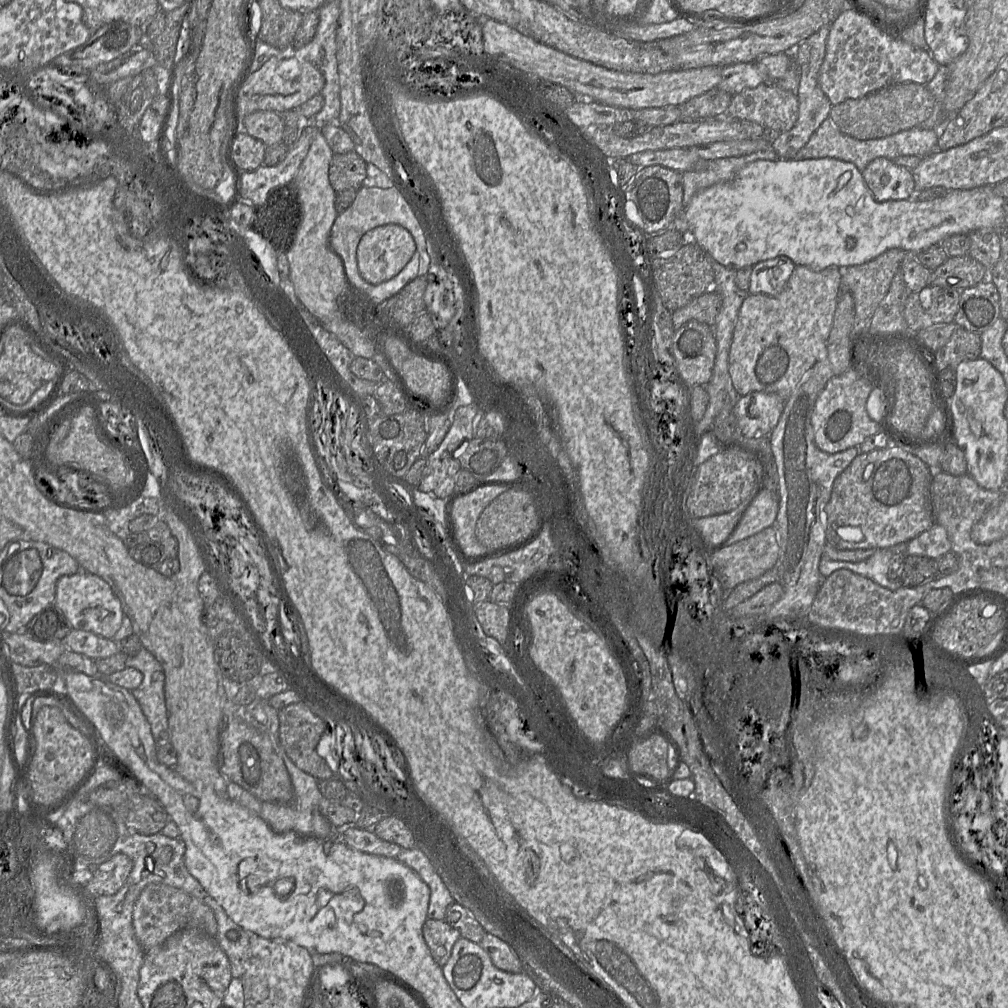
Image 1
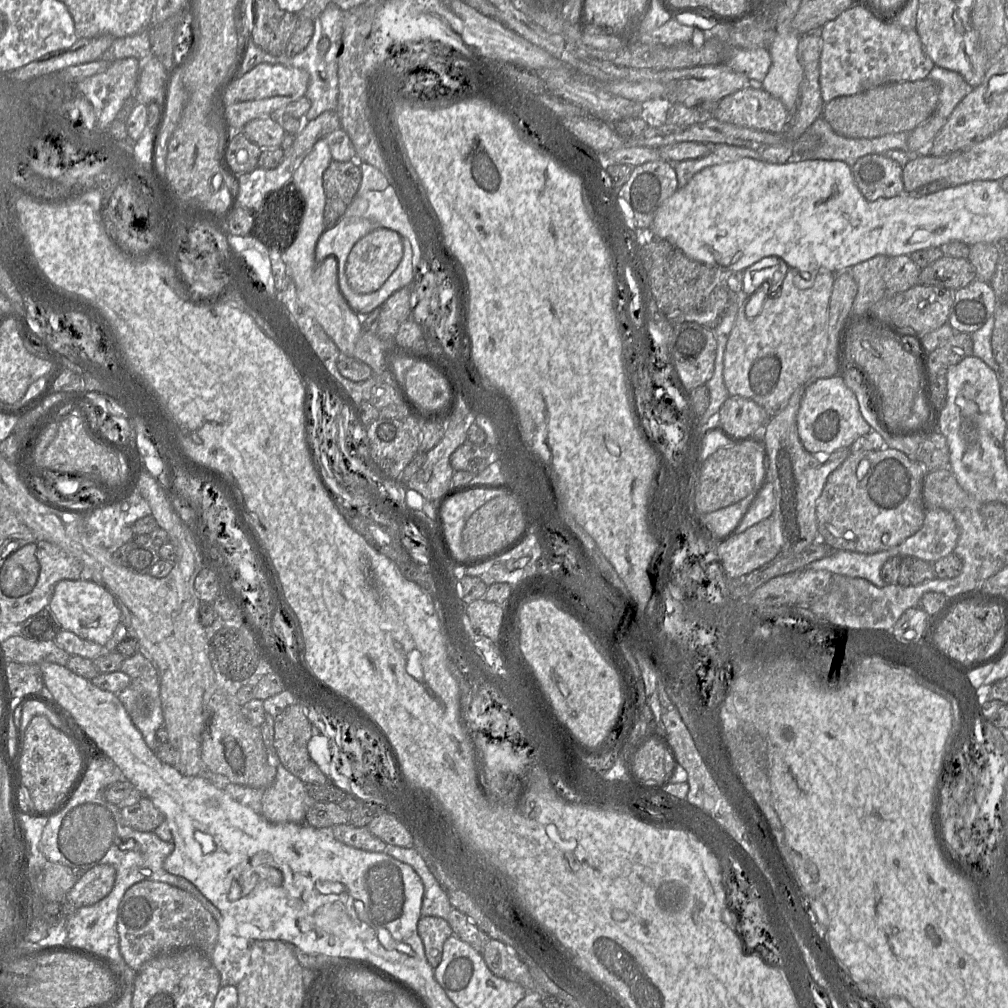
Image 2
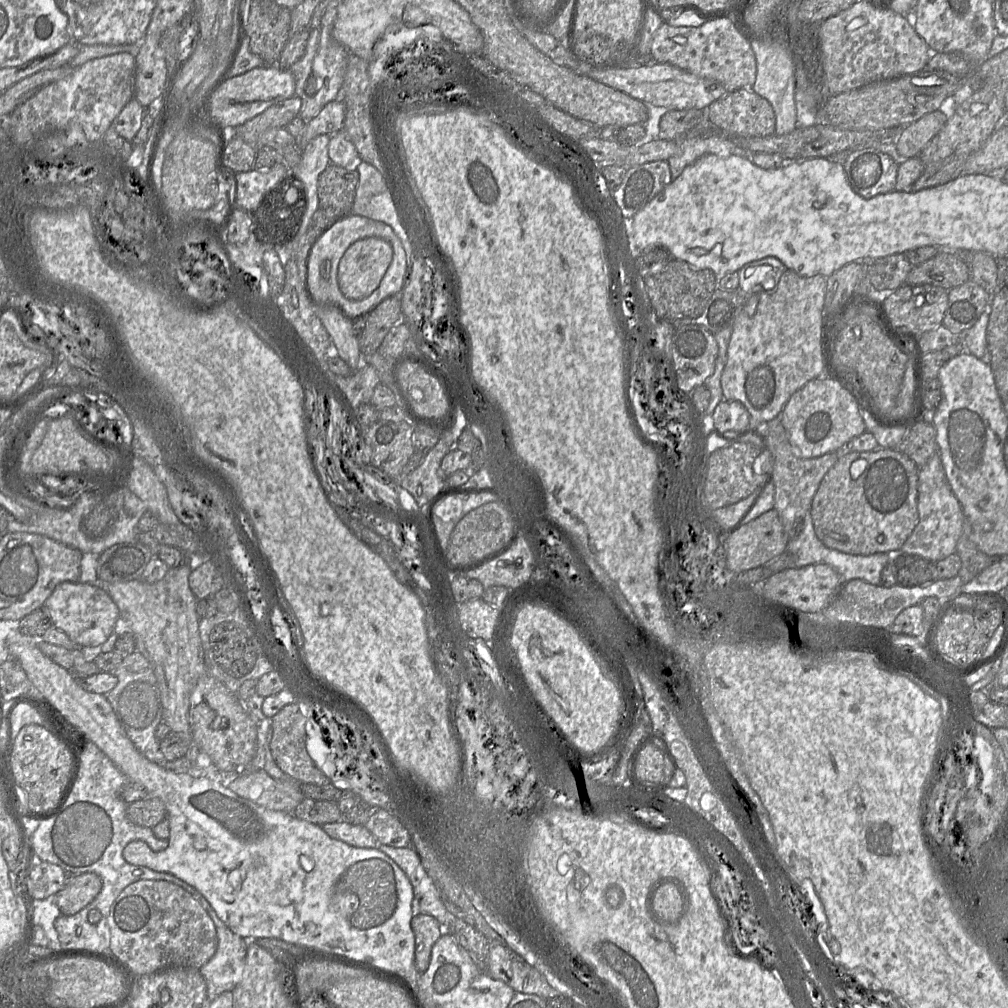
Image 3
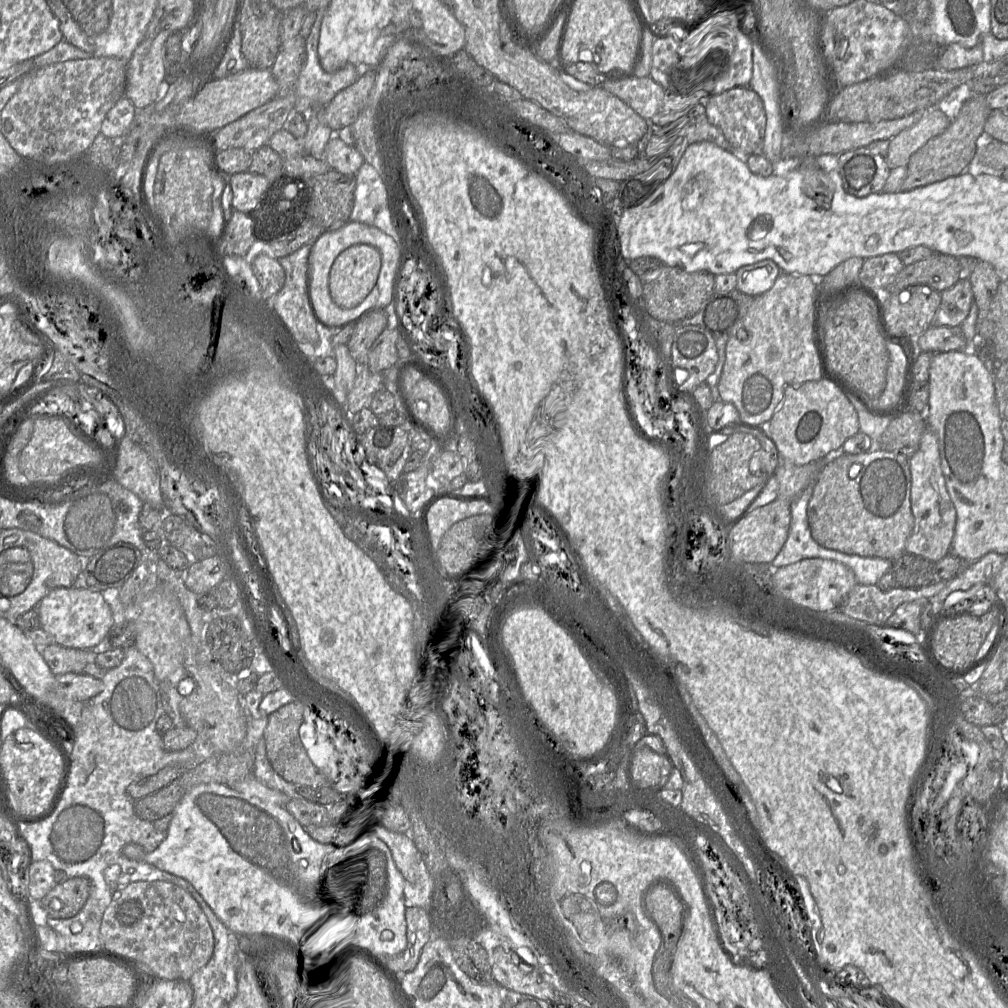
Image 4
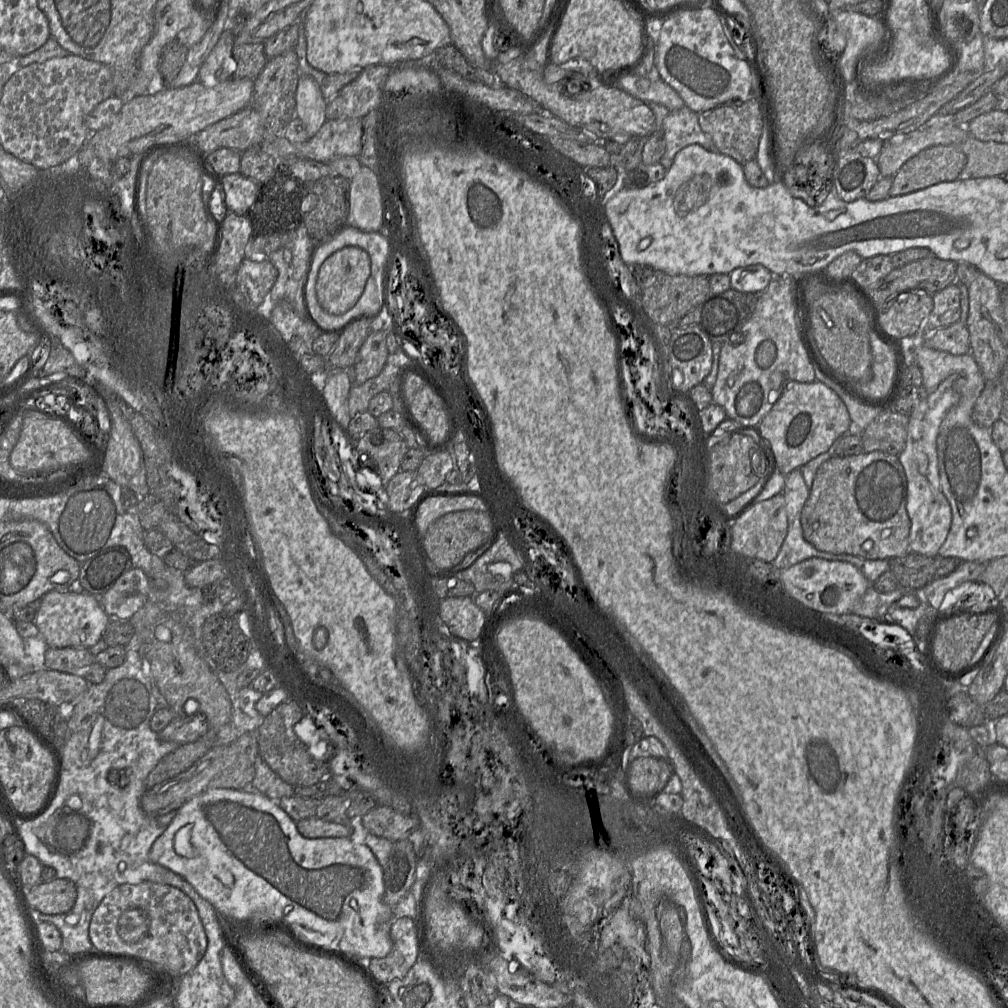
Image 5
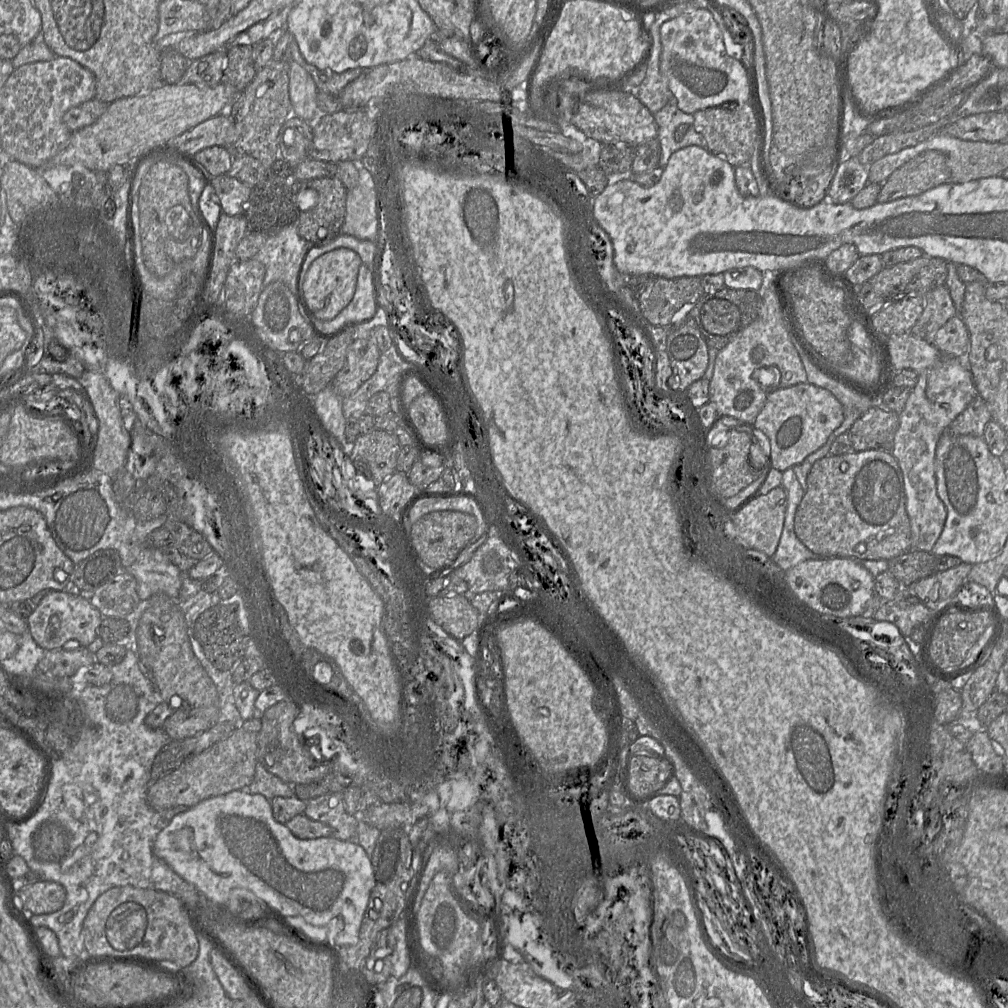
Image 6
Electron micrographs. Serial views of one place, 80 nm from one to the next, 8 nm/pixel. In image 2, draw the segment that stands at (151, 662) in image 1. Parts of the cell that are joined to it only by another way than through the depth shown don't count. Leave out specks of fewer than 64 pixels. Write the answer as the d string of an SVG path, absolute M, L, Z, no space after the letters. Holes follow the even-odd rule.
M139 652L125 658L120 671L130 677L130 683L117 693L118 698L135 727L142 734L147 746L154 751L160 745L156 738L156 731L164 723L158 672L153 664Z

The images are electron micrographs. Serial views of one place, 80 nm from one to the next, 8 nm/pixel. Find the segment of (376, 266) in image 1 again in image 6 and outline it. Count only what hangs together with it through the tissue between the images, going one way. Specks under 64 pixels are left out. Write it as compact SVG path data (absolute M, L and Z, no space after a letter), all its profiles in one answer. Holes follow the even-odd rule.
M338 248L315 259L302 285L302 299L310 315L321 321L334 319L352 301L361 266L359 255L346 248Z

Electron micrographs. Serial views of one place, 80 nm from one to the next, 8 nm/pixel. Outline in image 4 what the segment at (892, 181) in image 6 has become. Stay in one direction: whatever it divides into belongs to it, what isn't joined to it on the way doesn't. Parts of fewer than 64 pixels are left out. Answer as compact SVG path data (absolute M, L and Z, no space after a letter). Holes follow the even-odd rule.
M975 95L961 108L958 116L939 136L931 139L914 153L906 165L907 174L900 191L910 191L959 176L975 157L977 148L984 142L984 126L991 110L986 95Z

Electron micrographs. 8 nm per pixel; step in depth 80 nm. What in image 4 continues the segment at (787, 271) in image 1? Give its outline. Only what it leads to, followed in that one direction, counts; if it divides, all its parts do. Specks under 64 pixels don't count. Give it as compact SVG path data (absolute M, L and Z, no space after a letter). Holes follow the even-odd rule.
M762 260L752 265L745 265L735 272L736 288L752 296L761 295L774 285L781 272L779 266L772 260Z

